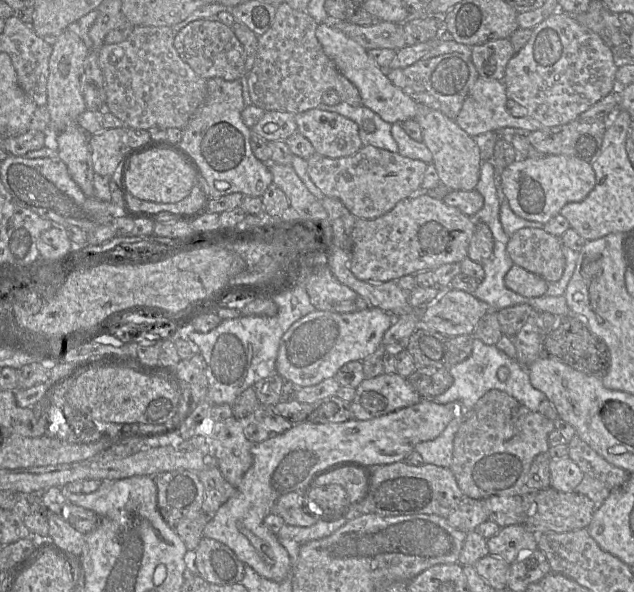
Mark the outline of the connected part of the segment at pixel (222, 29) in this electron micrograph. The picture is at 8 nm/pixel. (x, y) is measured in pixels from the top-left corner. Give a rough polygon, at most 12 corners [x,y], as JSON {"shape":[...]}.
{"shape":[[218,20],[190,22],[174,37],[201,78],[240,80],[245,51]]}

